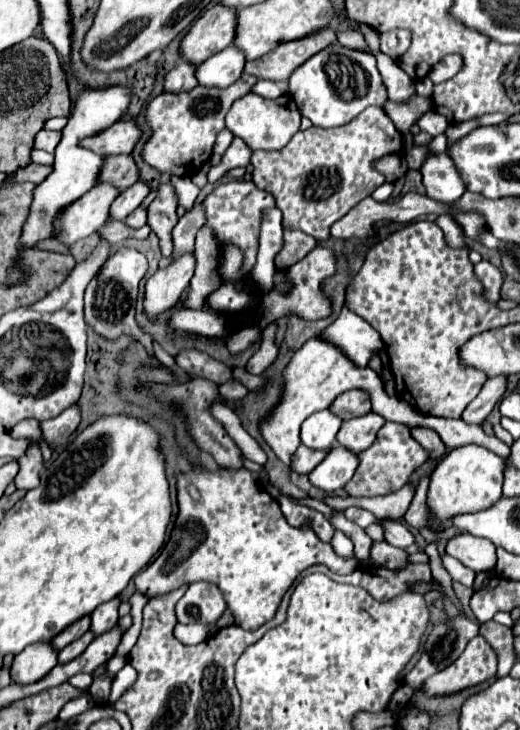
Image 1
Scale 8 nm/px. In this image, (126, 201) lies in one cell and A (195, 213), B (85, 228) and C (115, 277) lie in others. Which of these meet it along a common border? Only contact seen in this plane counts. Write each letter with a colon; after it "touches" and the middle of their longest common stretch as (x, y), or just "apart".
A: apart
B: touches (112, 202)
C: apart

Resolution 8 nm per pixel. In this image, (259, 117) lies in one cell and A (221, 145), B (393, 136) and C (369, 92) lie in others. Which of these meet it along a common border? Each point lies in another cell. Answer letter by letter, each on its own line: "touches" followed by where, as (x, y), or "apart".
A: touches (230, 131)
B: touches (280, 148)
C: touches (295, 104)

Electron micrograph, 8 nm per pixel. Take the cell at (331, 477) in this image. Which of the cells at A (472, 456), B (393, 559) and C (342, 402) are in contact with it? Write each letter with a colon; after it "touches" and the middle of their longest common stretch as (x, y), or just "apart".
A: apart
B: apart
C: apart

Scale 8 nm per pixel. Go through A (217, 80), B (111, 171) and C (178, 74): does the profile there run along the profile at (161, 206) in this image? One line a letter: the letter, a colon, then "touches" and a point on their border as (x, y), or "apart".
A: apart
B: apart
C: apart

